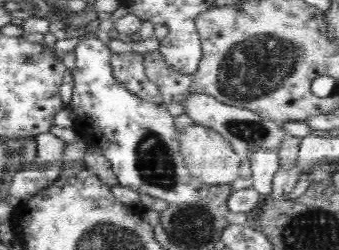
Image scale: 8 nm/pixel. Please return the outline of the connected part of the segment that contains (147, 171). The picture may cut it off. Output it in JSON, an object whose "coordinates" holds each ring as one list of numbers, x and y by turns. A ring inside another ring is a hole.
{"coordinates":[[96,35,81,37,74,49,76,67,72,72,74,91,69,109,73,113,73,128,75,133,89,147,97,147,111,164,113,174,117,177,121,187,137,190,139,194,147,195,159,200,165,200,171,205,182,207,190,203,198,203,201,198,209,194,210,185,195,179,187,171,183,156,180,152,178,130,174,126,174,117,163,105,155,105,142,101,125,88,117,85,109,56,111,51]]}

